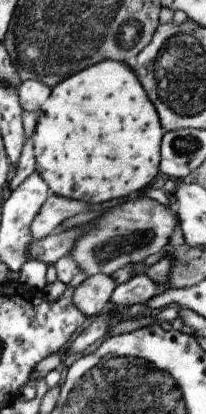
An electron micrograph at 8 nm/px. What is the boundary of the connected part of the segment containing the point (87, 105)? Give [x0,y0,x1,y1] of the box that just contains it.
[32,59,166,205]

